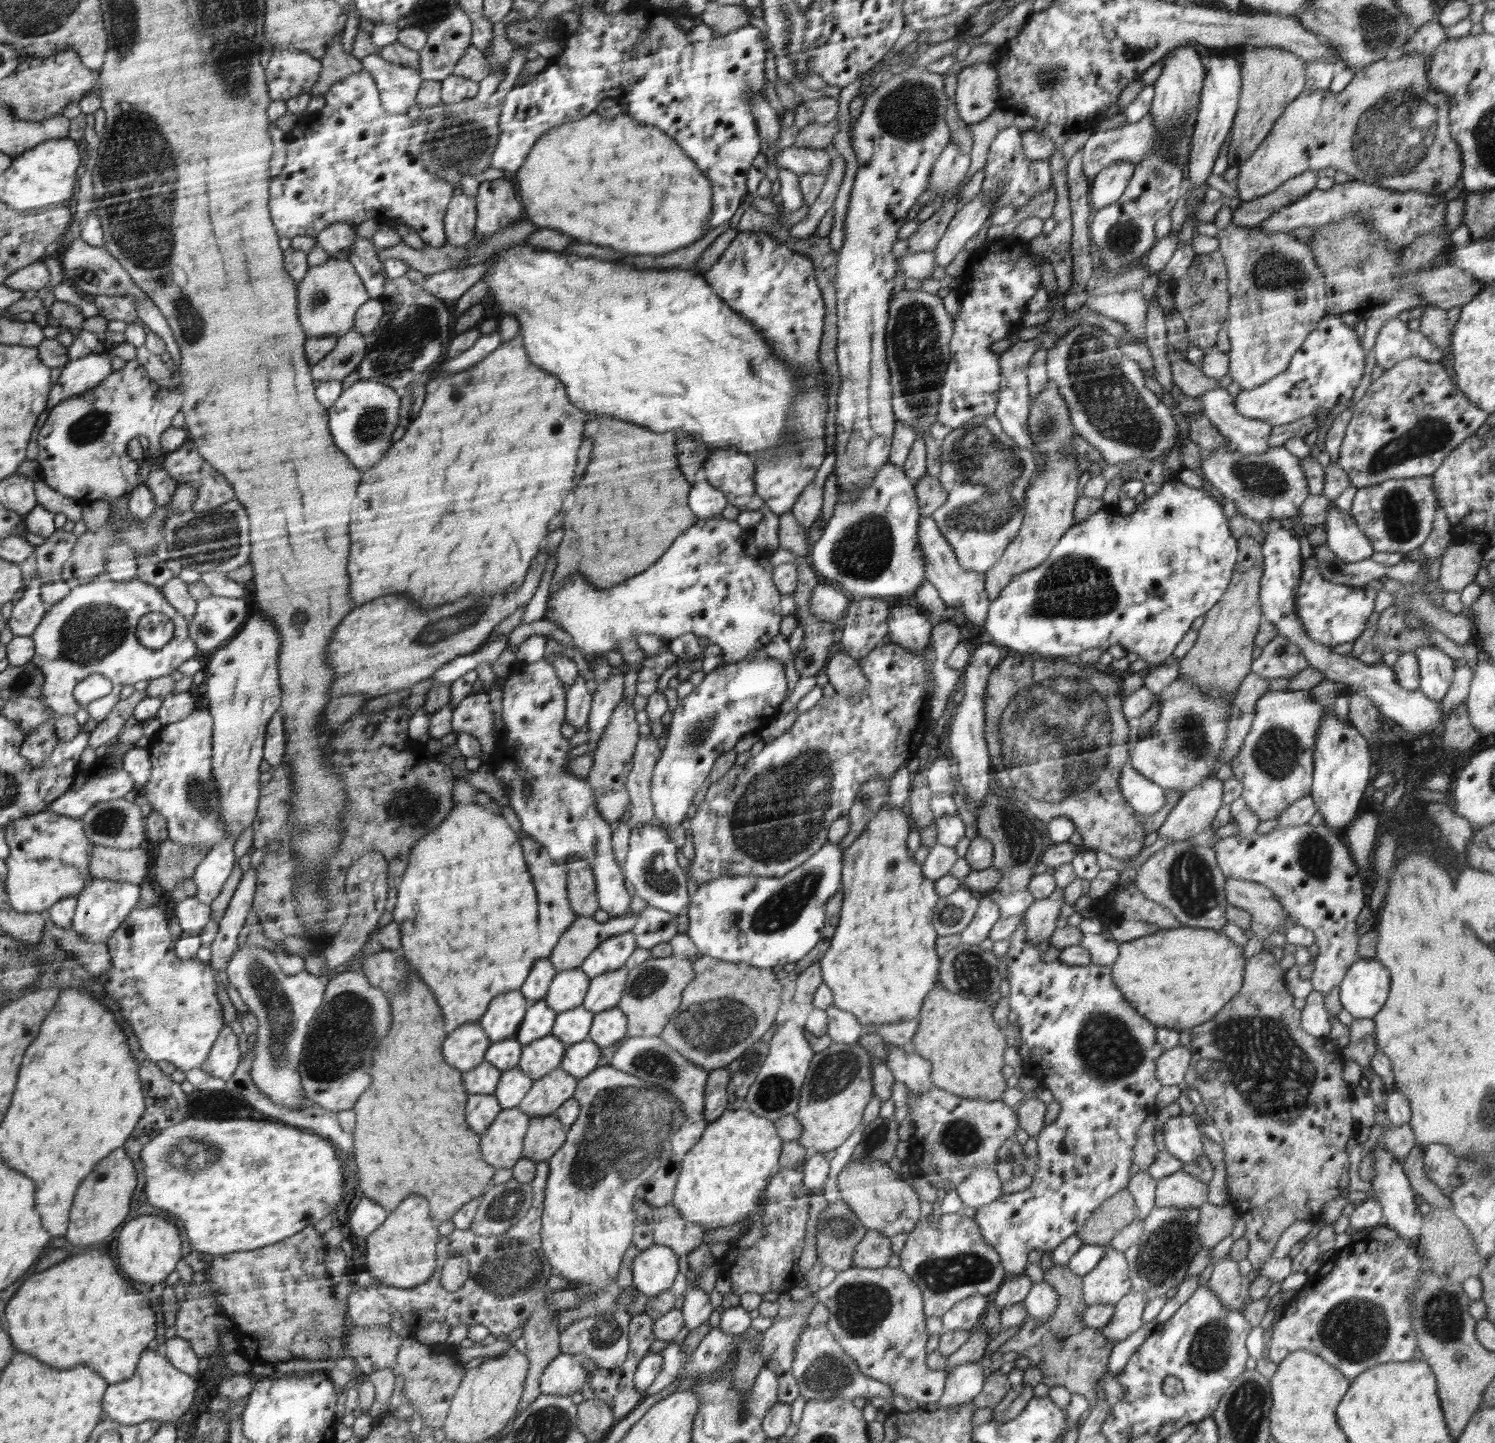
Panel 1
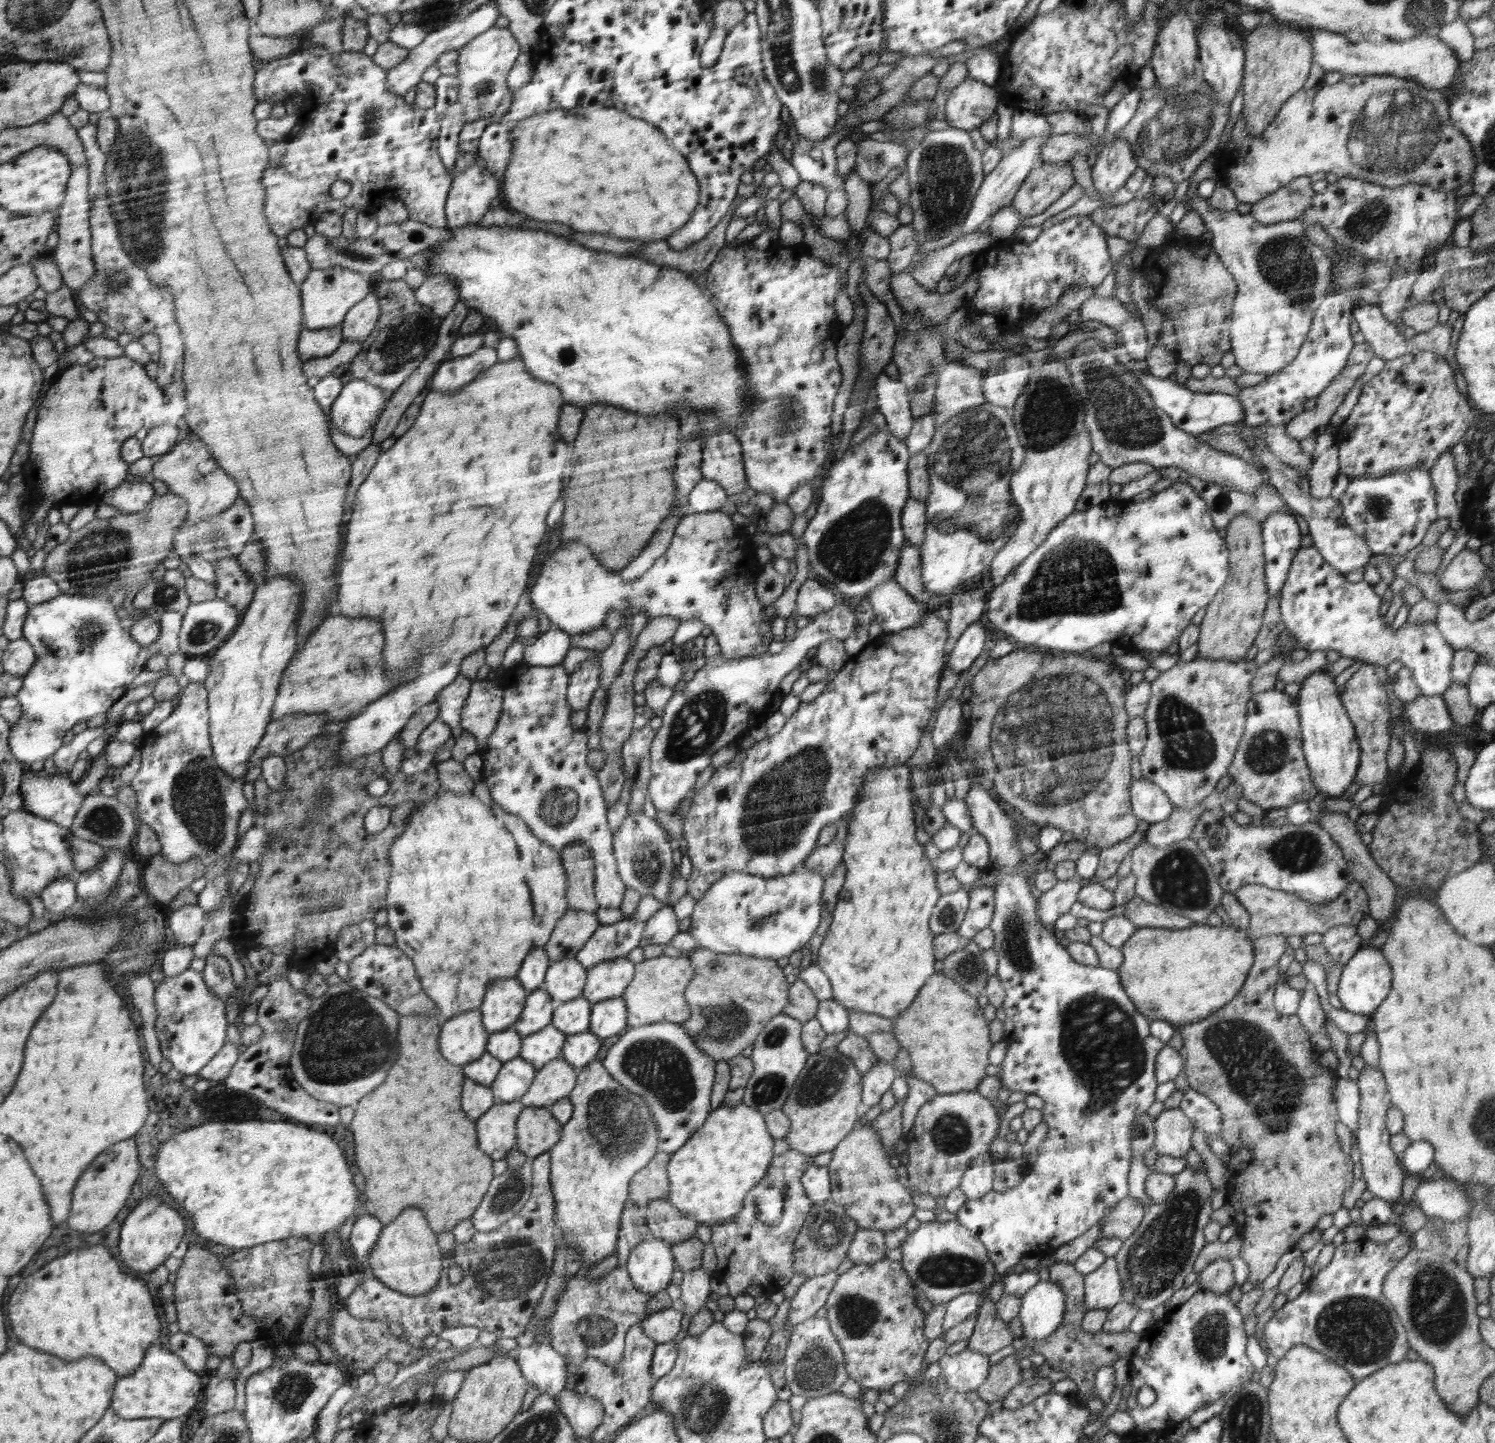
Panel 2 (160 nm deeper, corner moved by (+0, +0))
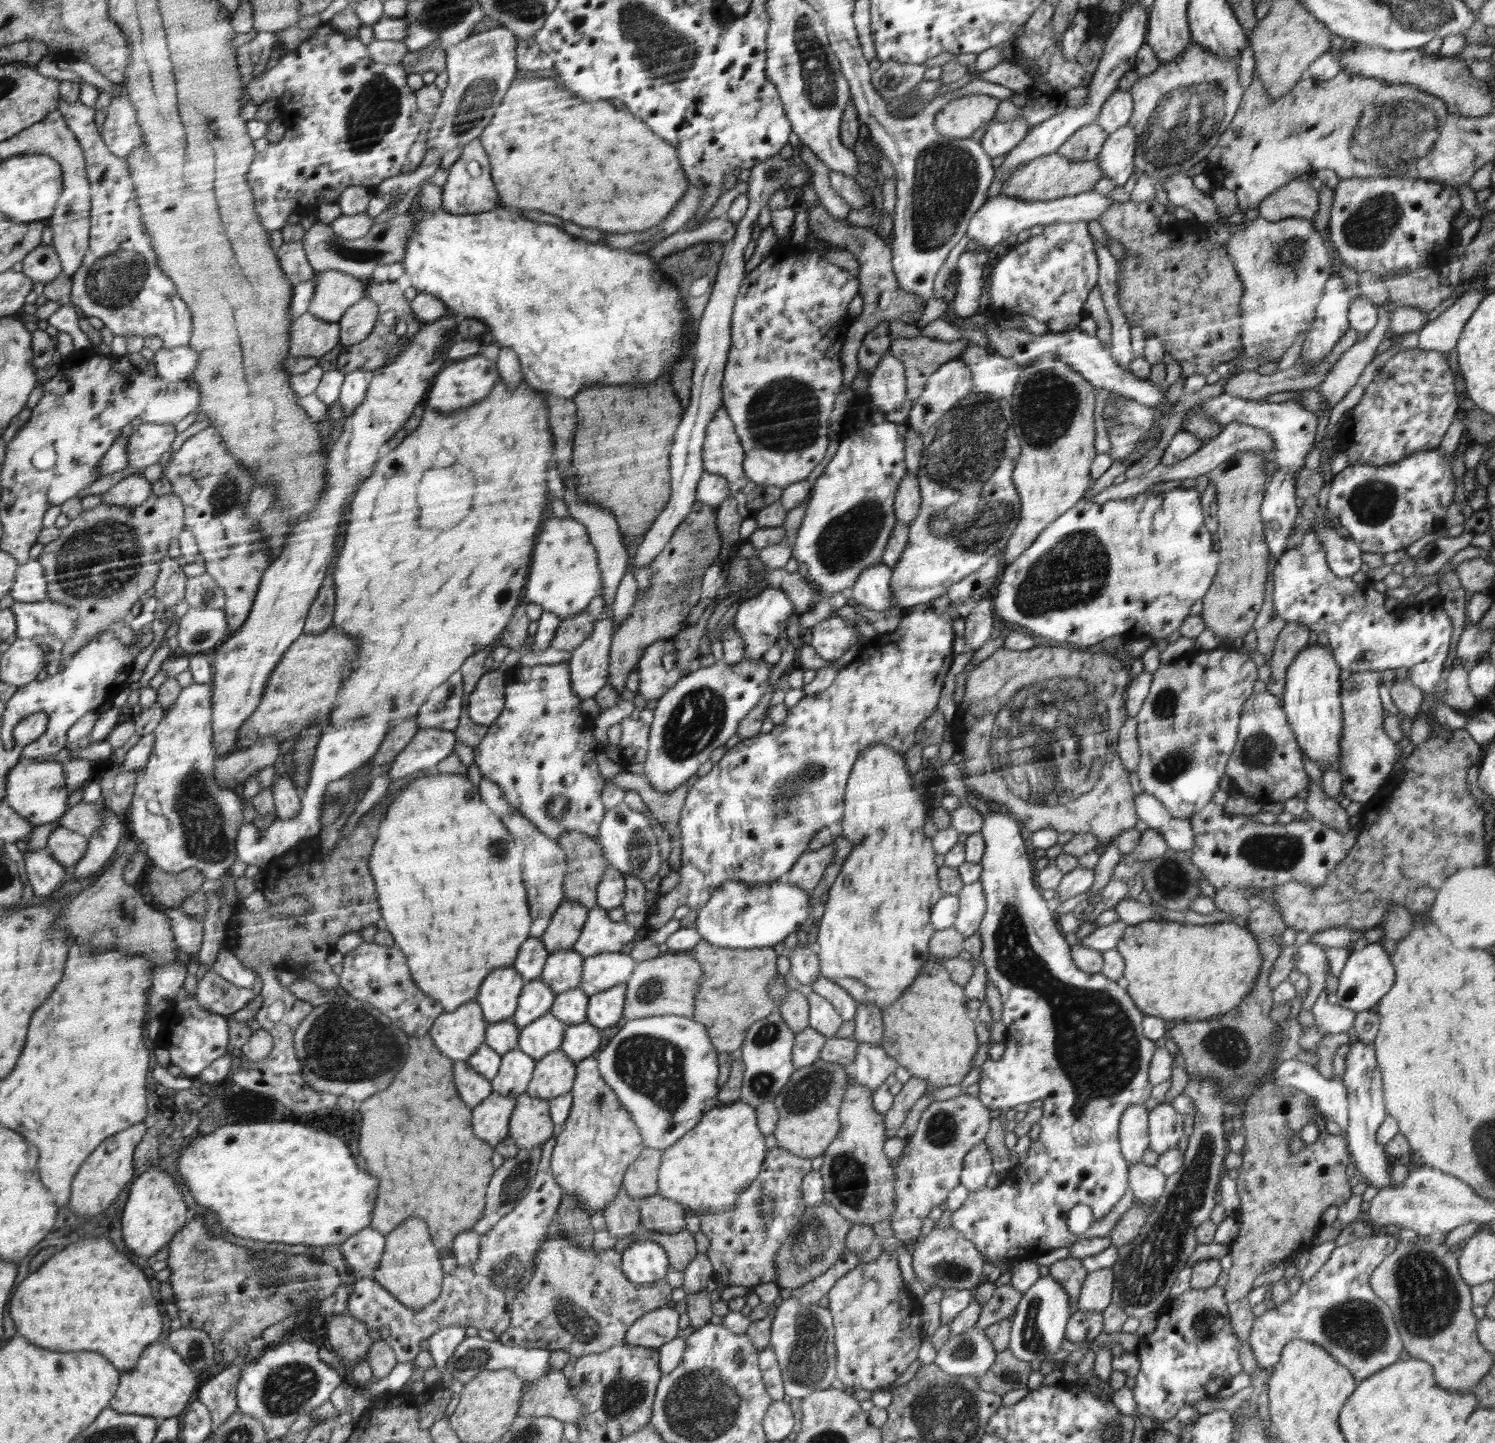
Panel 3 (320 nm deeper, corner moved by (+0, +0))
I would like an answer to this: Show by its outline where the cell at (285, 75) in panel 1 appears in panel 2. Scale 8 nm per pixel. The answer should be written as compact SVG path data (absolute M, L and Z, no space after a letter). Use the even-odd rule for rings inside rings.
M321 44L316 47L303 48L298 47L290 55L285 57L268 61L264 63L263 67L258 70L255 94L259 102L272 102L274 104L281 104L286 101L286 98L303 98L303 109L301 113L303 117L300 122L287 134L284 139L286 142L285 154L276 160L274 164L270 165L264 172L264 178L262 178L262 185L266 188L267 199L265 200L265 213L267 214L267 220L272 226L273 233L278 238L287 237L290 232L304 229L307 231L313 230L318 219L322 218L325 214L346 214L350 210L358 210L358 214L372 214L374 215L377 210L388 200L402 200L404 207L408 210L408 218L418 222L418 224L426 224L430 228L446 228L448 226L448 218L444 214L444 202L449 198L448 190L451 190L453 180L452 176L446 174L446 168L444 164L440 164L440 156L438 156L438 130L440 130L440 124L436 122L435 110L414 110L415 104L411 105L404 97L393 95L385 83L388 78L388 72L381 65L376 65L375 62L365 55L363 52L348 52L342 51L341 55L332 54L329 49L324 48ZM336 180L345 180L350 183L351 190L346 198L340 198L340 200L334 200L330 196L330 186L336 182Z

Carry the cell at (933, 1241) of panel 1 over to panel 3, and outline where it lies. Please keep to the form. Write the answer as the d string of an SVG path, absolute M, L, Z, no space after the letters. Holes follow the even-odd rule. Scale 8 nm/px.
M957 1229L932 1230L926 1237L918 1236L911 1265L916 1276L927 1288L973 1290L984 1282L984 1262L972 1241Z

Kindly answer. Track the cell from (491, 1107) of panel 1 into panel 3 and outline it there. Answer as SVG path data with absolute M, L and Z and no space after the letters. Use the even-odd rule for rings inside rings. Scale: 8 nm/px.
M453 1061L456 1087L461 1099L471 1107L477 1107L488 1099L492 1092L492 1081L477 1073L467 1061Z

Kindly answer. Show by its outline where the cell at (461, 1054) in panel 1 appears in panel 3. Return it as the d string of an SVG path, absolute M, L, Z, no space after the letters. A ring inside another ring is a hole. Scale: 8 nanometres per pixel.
M475 1000L454 1012L441 1012L428 1034L437 1048L453 1061L467 1061L485 1042L488 1022Z

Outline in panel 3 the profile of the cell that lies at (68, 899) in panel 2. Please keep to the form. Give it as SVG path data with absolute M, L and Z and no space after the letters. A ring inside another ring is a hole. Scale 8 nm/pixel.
M47 848L30 850L25 858L27 874L35 894L52 898L68 878L70 868L56 859Z

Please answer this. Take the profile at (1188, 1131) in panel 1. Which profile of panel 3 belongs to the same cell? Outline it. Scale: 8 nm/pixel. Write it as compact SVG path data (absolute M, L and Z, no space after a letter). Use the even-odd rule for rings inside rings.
M1158 1103L1148 1115L1149 1149L1162 1155L1176 1148L1182 1136L1184 1117L1171 1103Z

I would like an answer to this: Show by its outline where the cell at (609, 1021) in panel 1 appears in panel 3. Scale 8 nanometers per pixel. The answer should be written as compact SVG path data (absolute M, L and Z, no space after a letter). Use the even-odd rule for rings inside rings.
M625 982L620 983L589 997L586 1022L593 1024L596 1028L614 1026L624 1012L626 987Z

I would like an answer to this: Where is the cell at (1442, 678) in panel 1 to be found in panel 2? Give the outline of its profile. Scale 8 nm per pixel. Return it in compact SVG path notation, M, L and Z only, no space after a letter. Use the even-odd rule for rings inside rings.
M1302 547L1292 559L1283 589L1279 594L1278 608L1282 622L1291 632L1298 646L1310 653L1315 650L1336 650L1342 658L1355 658L1363 664L1376 664L1386 667L1394 660L1400 660L1402 666L1409 668L1415 684L1424 697L1442 695L1452 684L1451 664L1455 649L1444 638L1436 621L1424 624L1404 624L1399 630L1394 631L1392 625L1385 625L1380 614L1379 605L1382 598L1374 593L1373 586L1360 580L1351 583L1336 567L1330 566L1316 547Z

